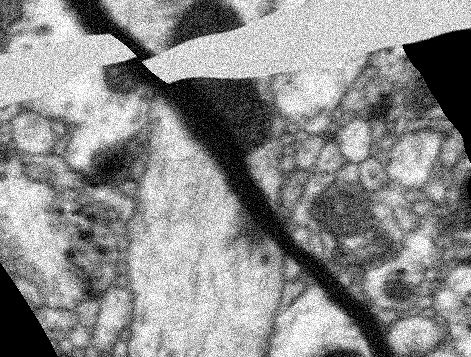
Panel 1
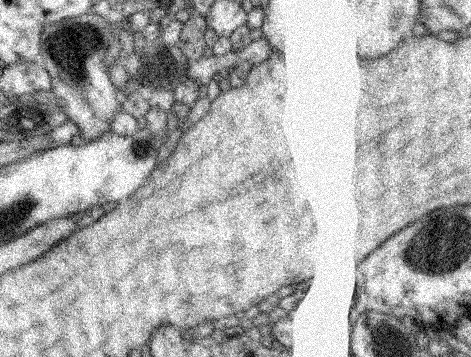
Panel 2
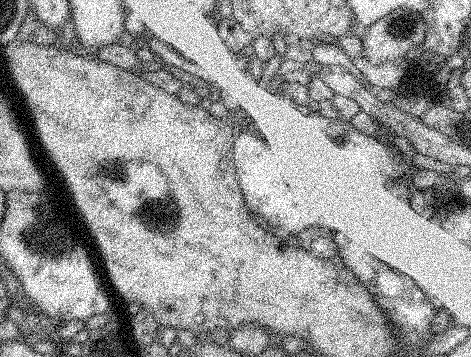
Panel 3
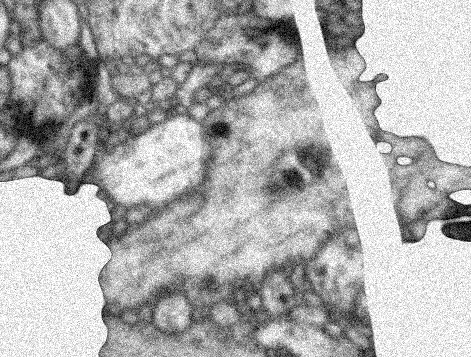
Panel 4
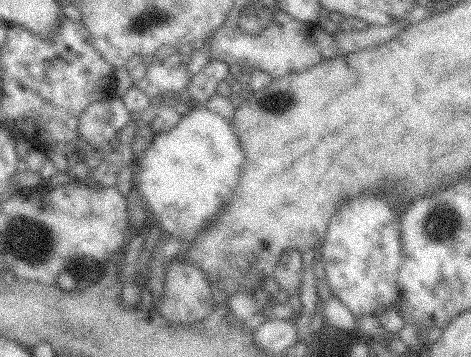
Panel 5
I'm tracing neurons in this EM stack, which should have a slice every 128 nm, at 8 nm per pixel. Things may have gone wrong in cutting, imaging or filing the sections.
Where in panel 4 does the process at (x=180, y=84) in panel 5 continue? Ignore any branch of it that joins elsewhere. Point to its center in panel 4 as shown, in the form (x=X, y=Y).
(x=125, y=86)

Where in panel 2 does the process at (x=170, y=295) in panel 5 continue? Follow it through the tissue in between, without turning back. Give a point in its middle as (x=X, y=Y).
(x=165, y=347)

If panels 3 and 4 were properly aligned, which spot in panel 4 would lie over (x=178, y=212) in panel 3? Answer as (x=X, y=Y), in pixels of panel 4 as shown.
(x=254, y=187)

